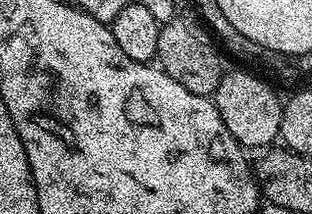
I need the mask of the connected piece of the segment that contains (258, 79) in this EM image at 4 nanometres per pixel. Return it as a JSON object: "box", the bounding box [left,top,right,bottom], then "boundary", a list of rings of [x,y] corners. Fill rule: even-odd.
{"box":[214,69,282,151],"boundary":[[[240,69],[233,73],[225,72],[216,88],[214,100],[222,123],[226,123],[226,131],[230,131],[245,150],[253,151],[259,145],[271,146],[279,138],[282,97],[275,93],[277,90],[263,76],[248,72],[243,73]]]}

